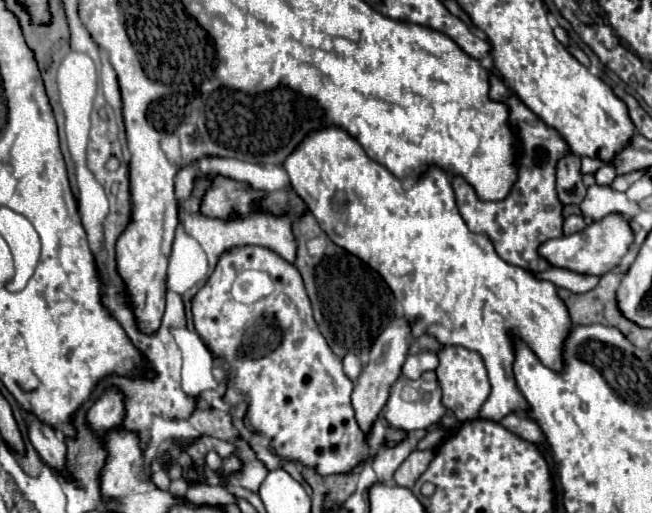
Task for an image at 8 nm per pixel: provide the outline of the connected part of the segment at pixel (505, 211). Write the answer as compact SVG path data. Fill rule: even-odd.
M491 77L491 97L509 105L509 121L511 125L519 127L519 135L523 141L519 179L513 191L503 201L481 201L471 185L467 185L461 177L453 177L451 183L457 195L457 205L469 229L475 233L485 233L501 259L511 265L519 265L531 273L541 273L551 265L537 253L539 245L563 235L563 209L555 193L555 163L569 149L561 135L555 129L547 127L539 117L535 117L535 113L527 109L497 77Z

